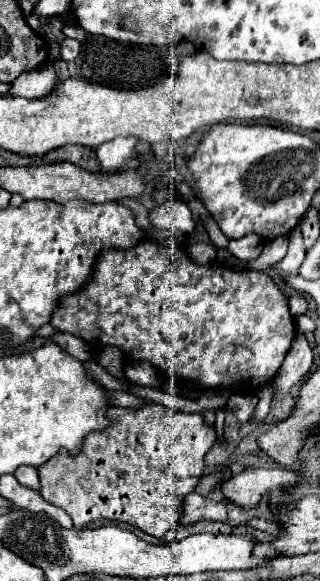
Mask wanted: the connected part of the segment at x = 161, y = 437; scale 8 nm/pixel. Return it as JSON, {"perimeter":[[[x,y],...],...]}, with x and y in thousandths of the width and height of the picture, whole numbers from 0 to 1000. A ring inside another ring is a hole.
{"perimeter":[[[441,697],[422,704],[391,701],[341,701],[334,704],[341,731],[322,742],[284,742],[241,783],[216,783],[216,776],[184,776],[153,797],[116,804],[128,855],[166,869],[197,873],[228,893],[234,907],[259,914],[278,900],[334,893],[403,900],[447,917],[509,928],[522,914],[534,914],[572,883],[572,862],[591,849],[609,845],[622,824],[634,821],[641,780],[672,766],[678,745],[634,721],[634,711],[572,711],[528,704],[516,697]]]}

